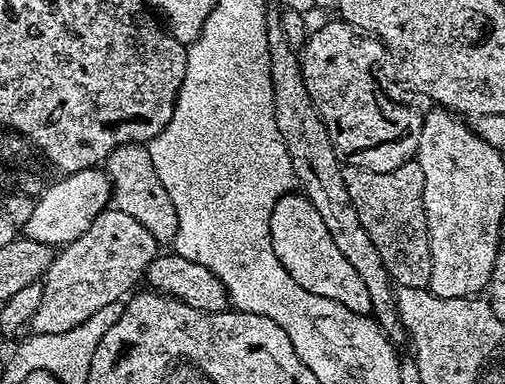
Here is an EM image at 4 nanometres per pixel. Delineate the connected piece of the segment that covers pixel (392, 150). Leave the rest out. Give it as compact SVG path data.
M334 19L308 34L299 56L307 95L311 95L341 162L382 173L416 158L426 110L408 84L381 74L381 64L391 57L382 41Z

